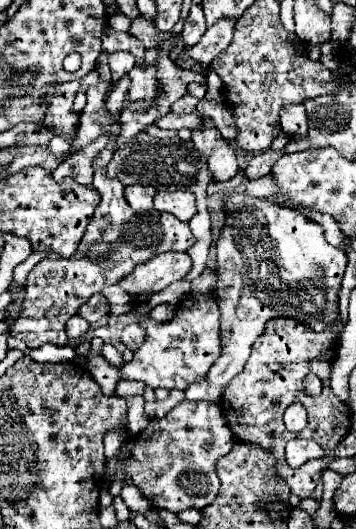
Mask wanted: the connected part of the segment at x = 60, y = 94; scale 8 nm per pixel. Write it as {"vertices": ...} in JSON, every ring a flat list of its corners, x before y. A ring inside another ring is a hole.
{"vertices":[[90,70,84,78,74,82,50,84,44,96,44,106,46,106,46,118,42,120,44,128,56,136,70,136,74,142,80,124,80,112,72,110,74,98,80,88,88,90,90,86,96,84,100,84,100,74,96,70]]}

